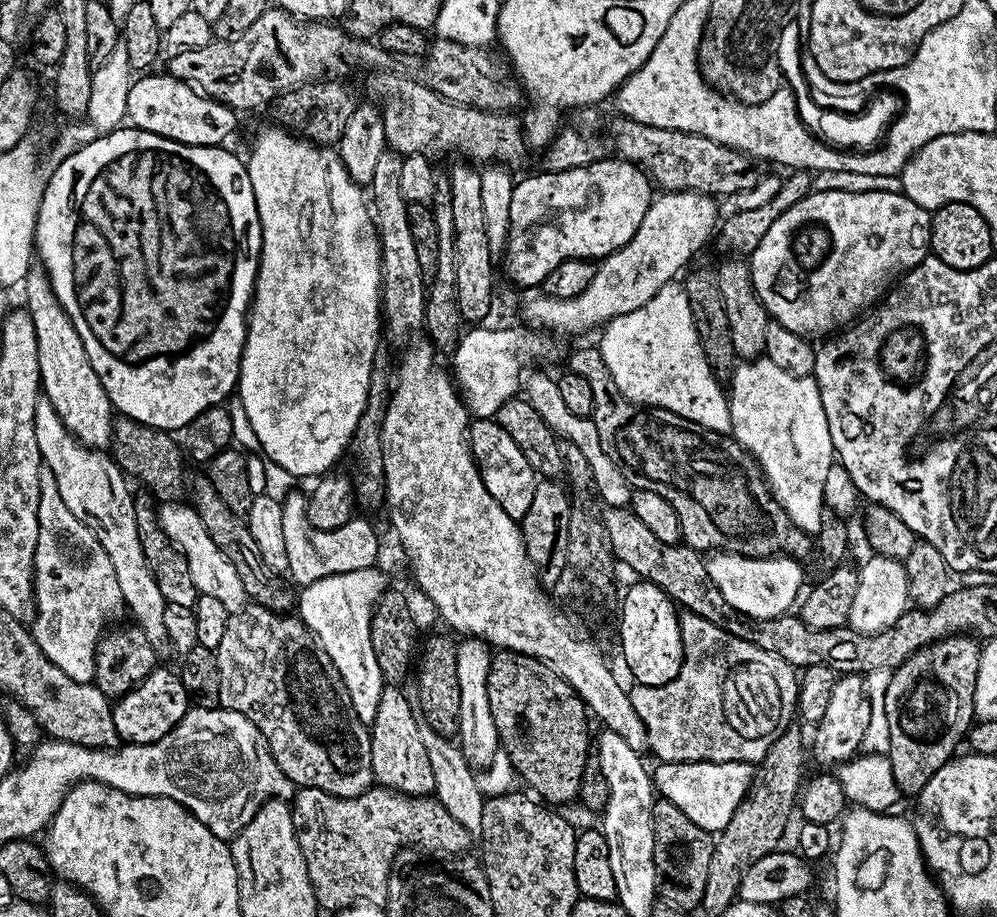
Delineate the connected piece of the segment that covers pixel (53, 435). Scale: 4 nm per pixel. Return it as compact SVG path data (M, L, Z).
M43 398L36 401L34 438L38 438L43 467L49 468L54 474L54 482L58 482L58 494L62 494L62 502L66 502L70 514L74 514L74 518L78 518L78 522L85 524L96 535L98 542L102 542L102 550L110 554L110 562L114 562L114 574L118 574L118 586L122 586L122 598L127 611L130 616L132 612L136 619L133 621L144 631L153 646L160 646L166 635L166 605L138 538L136 502L133 493L128 493L129 481L125 473L120 471L120 465L111 455L78 443L58 418L54 406L50 406L50 402Z

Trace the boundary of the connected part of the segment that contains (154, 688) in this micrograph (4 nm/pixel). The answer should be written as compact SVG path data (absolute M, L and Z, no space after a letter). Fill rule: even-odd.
M164 666L156 667L142 683L134 690L130 690L126 695L119 697L112 705L112 718L116 732L120 735L121 741L130 744L153 744L158 742L158 738L166 738L182 722L182 718L187 714L190 707L190 697L182 686L179 675Z

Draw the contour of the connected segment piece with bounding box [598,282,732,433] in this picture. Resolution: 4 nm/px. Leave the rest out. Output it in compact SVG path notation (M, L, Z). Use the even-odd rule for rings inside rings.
M683 283L662 286L646 306L615 316L603 325L600 334L598 347L602 358L627 400L650 408L665 408L715 432L727 433L731 429L728 396L706 362Z

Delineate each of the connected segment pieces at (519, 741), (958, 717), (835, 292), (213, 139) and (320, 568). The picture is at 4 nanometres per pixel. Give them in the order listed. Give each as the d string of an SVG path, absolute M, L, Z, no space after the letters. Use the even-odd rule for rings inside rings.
M507 650L497 651L492 657L488 693L490 714L494 714L494 726L498 730L503 751L512 763L515 775L519 779L521 776L533 788L531 791L549 805L560 806L556 804L575 801L580 795L586 762L590 759L590 744L588 748L590 716L580 695L546 662L521 652Z
M961 634L958 636L947 636L944 640L935 640L933 644L927 644L924 648L919 648L914 654L910 654L910 658L906 658L906 662L902 662L894 669L892 673L892 681L884 693L884 710L886 714L887 725L890 726L890 748L887 756L893 764L894 779L900 787L901 793L905 797L919 797L920 792L926 786L926 782L930 782L930 778L934 778L934 774L957 755L960 742L967 737L970 727L974 724L976 711L974 710L974 684L978 682L978 662L980 661L981 645L971 635Z
M813 191L790 206L790 210L766 230L766 238L758 242L750 257L752 281L758 298L762 298L775 323L805 338L824 338L851 325L865 311L864 303L875 305L893 287L901 273L910 271L930 255L931 246L932 212L918 206L903 191Z
M144 74L141 78L133 79L132 85L130 86L130 94L128 95L128 115L127 119L130 121L131 127L133 128L141 128L142 130L146 130L150 134L158 134L162 138L170 138L171 140L177 140L179 144L202 144L205 146L220 146L225 143L224 139L227 138L228 135L231 134L232 131L236 128L236 116L237 113L226 107L224 104L219 104L216 100L212 100L210 97L205 96L202 92L197 92L196 89L191 88L189 84L184 84L180 80L175 80L173 76L169 76L167 74L161 74L161 76L148 76L152 74Z
M300 490L292 491L282 502L282 534L286 538L287 575L293 576L300 586L313 584L336 572L371 568L377 563L376 555L380 552L380 540L375 530L360 518L354 518L346 522L346 526L338 526L334 530L312 528L306 496Z

